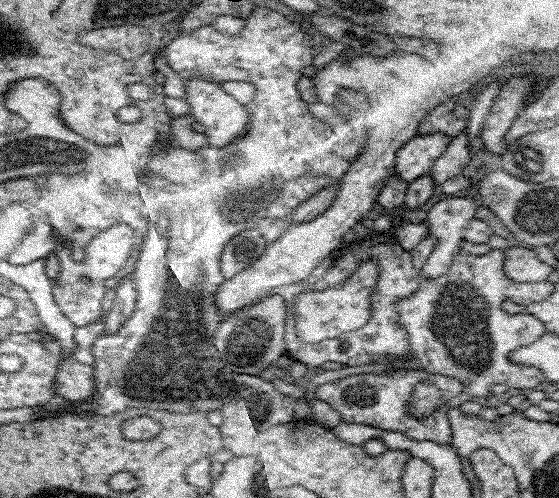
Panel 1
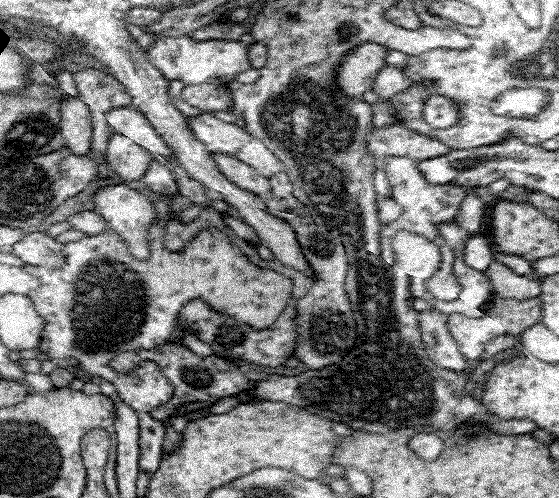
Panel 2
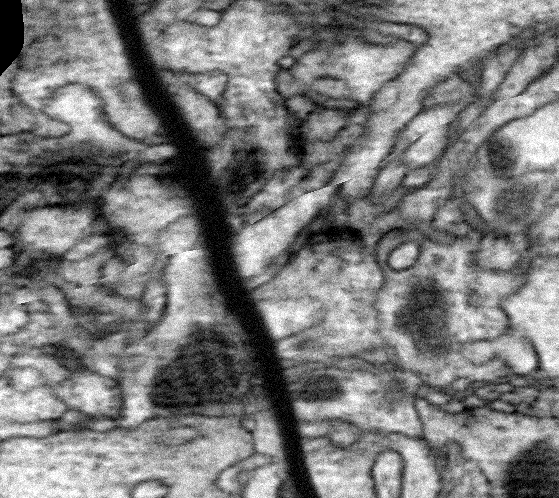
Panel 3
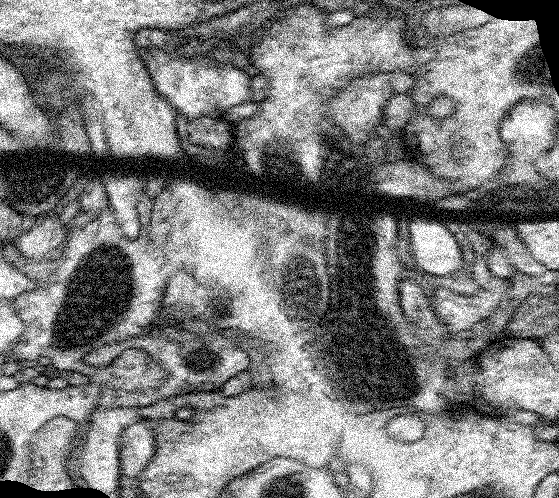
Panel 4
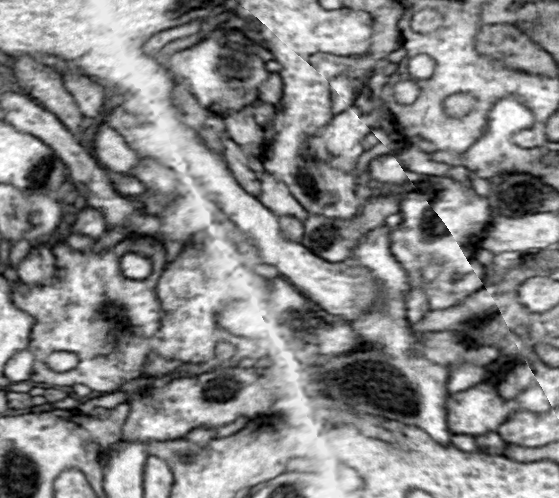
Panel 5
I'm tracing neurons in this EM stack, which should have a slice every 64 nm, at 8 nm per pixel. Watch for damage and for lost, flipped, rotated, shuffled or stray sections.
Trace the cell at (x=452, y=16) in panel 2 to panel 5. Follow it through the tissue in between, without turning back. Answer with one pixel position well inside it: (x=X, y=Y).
(x=430, y=20)

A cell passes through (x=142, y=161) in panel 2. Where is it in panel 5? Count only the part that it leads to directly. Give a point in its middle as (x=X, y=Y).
(x=111, y=150)

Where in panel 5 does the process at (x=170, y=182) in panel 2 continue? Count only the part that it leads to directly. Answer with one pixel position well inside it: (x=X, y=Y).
(x=151, y=171)

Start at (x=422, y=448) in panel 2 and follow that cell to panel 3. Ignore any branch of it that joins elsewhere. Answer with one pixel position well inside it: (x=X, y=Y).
(x=180, y=435)

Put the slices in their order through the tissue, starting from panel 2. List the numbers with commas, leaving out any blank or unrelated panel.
2, 4, 1, 3, 5

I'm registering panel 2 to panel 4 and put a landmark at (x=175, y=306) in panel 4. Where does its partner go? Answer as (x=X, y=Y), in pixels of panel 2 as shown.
(x=186, y=330)

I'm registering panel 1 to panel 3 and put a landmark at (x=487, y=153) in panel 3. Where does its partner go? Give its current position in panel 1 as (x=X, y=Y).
(x=511, y=165)

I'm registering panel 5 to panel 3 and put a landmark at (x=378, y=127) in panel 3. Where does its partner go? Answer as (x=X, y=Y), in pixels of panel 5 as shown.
(x=193, y=130)

